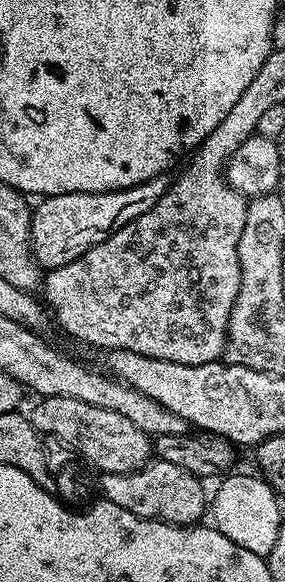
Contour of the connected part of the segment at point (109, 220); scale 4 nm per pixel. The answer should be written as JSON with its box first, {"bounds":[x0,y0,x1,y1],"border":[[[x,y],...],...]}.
{"bounds":[31,174,172,270],"border":[[[164,174],[116,192],[70,192],[42,197],[31,213],[31,252],[36,264],[40,269],[50,270],[81,258],[81,254],[105,242],[121,226],[133,222],[133,218],[141,218],[145,210],[153,210],[172,183],[172,177]]]}

